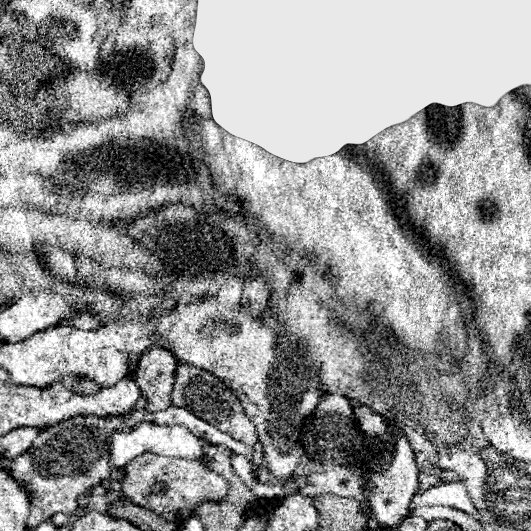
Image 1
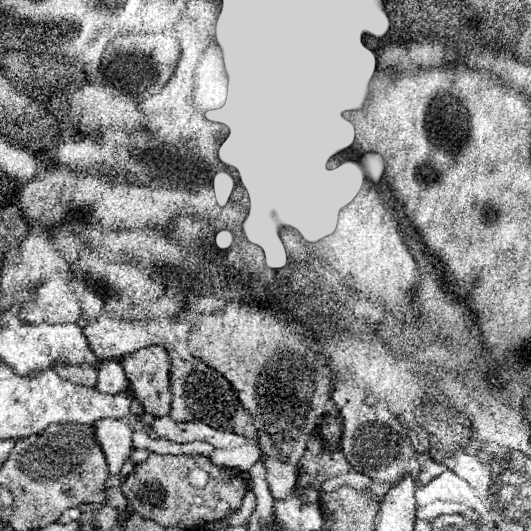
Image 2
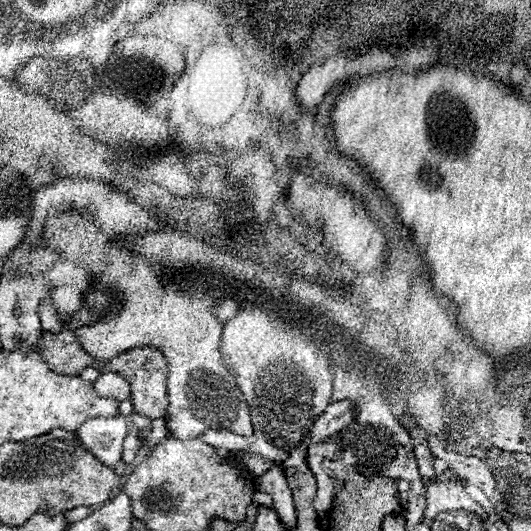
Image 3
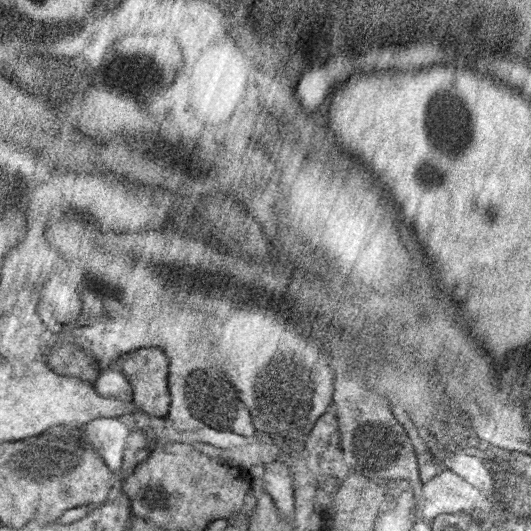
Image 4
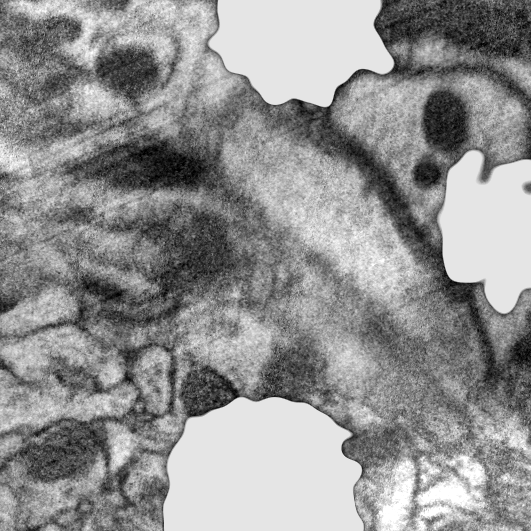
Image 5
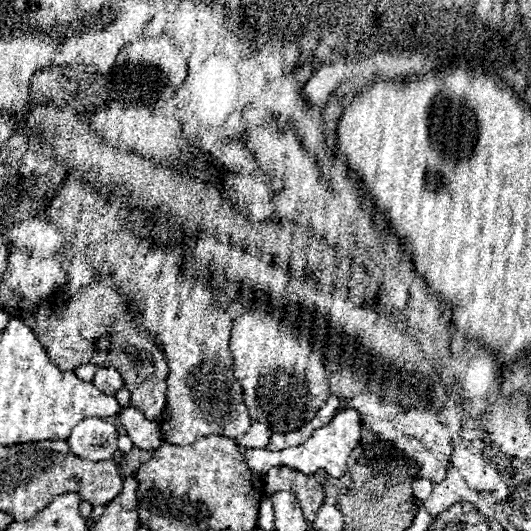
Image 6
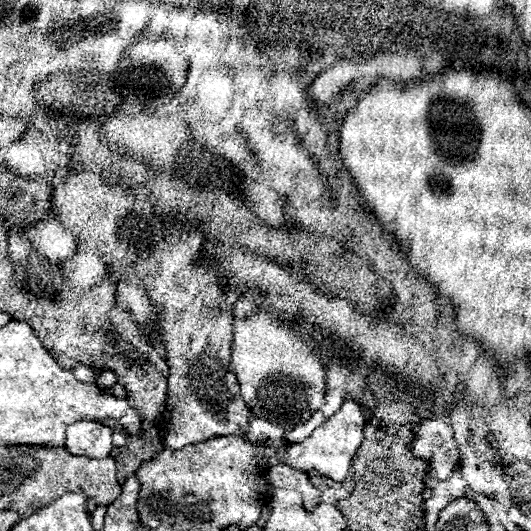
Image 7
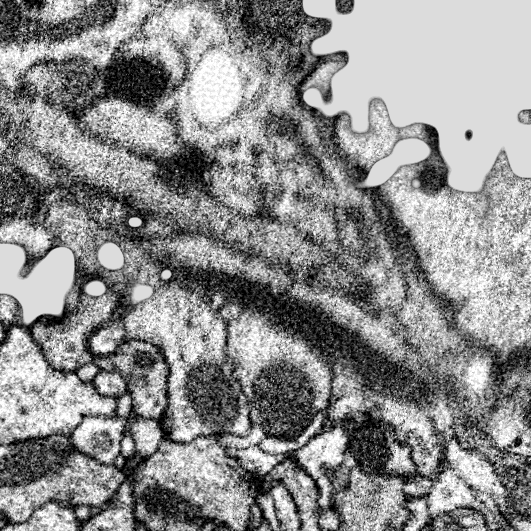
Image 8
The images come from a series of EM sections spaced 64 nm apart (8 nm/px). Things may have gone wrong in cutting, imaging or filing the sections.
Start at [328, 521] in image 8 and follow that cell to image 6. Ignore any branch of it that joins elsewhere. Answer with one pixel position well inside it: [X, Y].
[329, 521]

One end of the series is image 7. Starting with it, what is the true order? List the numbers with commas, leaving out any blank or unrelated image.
7, 6, 8, 3, 4, 2, 5, 1

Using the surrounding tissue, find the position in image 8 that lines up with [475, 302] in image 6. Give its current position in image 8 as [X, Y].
[475, 302]

